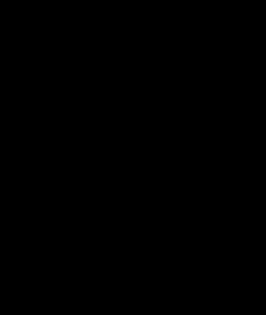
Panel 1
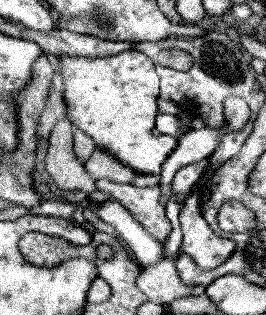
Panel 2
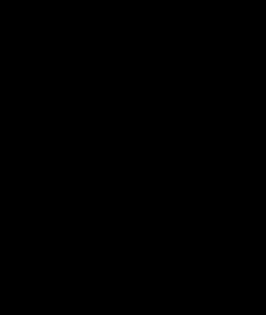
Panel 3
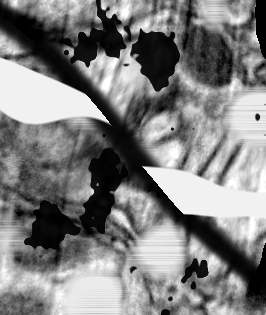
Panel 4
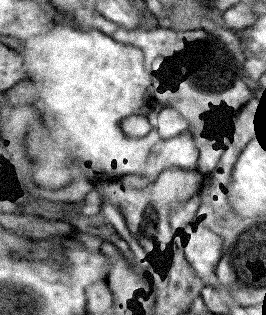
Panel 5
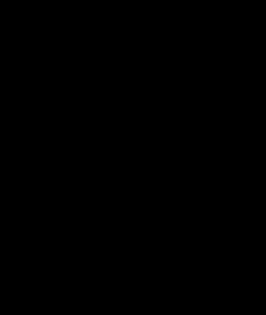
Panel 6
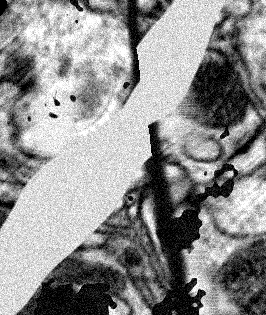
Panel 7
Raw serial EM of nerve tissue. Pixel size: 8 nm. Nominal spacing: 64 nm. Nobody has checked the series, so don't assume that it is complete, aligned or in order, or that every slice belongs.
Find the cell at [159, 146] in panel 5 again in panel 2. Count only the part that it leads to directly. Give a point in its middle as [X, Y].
[198, 145]

